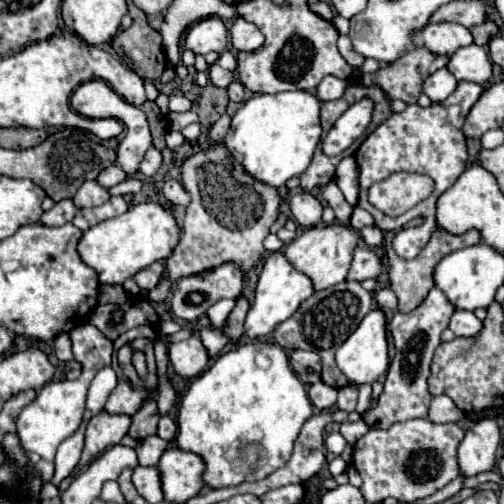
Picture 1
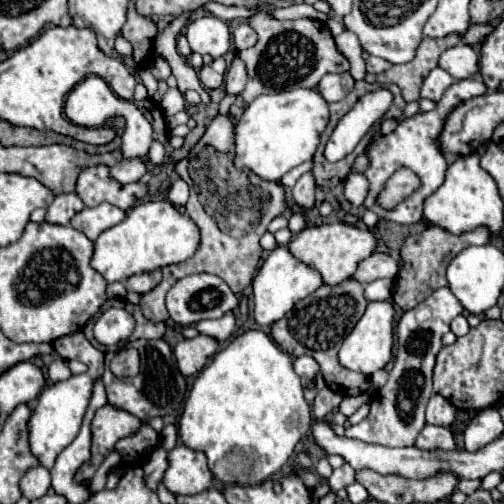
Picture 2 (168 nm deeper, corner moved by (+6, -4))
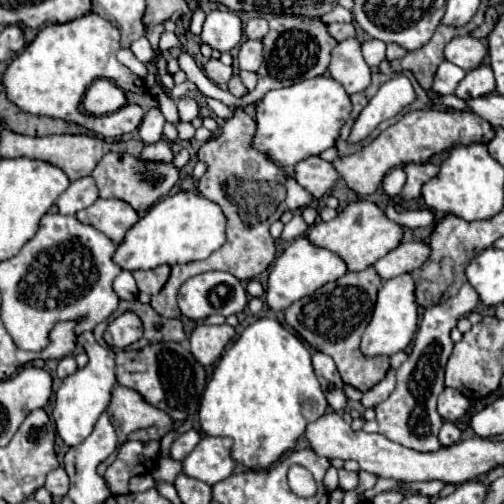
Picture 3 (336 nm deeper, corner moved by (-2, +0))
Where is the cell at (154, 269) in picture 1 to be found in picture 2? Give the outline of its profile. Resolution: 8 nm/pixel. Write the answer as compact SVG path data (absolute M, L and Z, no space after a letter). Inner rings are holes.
M160 269L156 271L150 271L150 273L140 273L140 275L132 275L128 281L126 281L126 289L128 291L134 291L138 295L144 295L148 291L152 291L162 279L162 273Z

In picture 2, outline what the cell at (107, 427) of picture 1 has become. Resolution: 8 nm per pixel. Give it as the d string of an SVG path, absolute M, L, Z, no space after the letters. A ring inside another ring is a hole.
M104 405L102 409L98 409L92 421L92 459L76 473L76 479L80 483L90 481L96 469L100 467L100 463L114 449L116 441L134 435L140 427L142 421L124 409L112 405Z

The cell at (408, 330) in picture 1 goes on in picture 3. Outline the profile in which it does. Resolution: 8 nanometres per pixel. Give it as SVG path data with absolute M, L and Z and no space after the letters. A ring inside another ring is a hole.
M464 283L462 289L432 307L428 307L422 315L422 323L418 327L412 351L408 359L396 371L396 389L390 393L386 401L382 401L374 411L376 417L364 423L366 433L380 433L390 441L396 441L404 447L416 451L436 451L440 449L438 431L442 419L436 411L436 397L444 389L444 367L452 353L450 331L456 327L456 321L468 313L472 313L478 305L478 295L470 283Z

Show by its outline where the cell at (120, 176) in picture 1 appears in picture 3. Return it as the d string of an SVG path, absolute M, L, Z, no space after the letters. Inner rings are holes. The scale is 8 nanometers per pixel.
M158 141L152 145L146 145L144 151L140 153L140 159L144 161L152 161L152 163L168 163L172 161L172 147L168 141Z

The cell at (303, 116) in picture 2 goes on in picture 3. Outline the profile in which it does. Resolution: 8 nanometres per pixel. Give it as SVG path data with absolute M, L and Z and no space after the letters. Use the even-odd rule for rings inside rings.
M330 75L268 91L264 99L256 103L256 135L252 143L276 165L296 167L296 163L320 155L324 149L334 145L342 125L350 117L350 109L350 97Z

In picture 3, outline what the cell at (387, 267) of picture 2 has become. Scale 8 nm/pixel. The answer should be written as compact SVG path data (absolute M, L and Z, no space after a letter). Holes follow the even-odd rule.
M414 241L400 243L388 255L378 259L374 263L374 269L382 281L388 281L392 277L410 273L412 269L420 267L428 259L428 255L430 255L430 247L426 243L414 243Z

